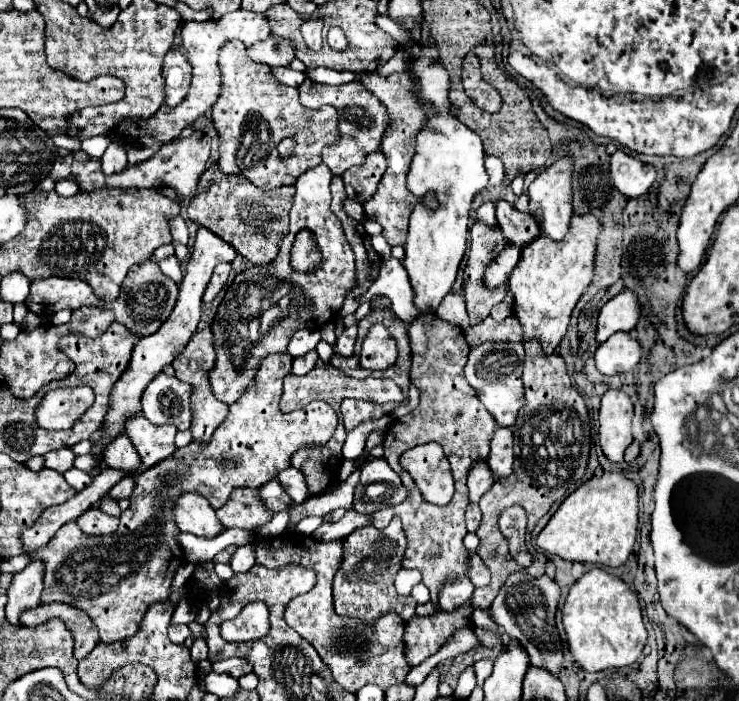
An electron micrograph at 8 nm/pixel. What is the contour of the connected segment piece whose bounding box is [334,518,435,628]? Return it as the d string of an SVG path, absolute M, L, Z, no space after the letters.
M394 518L384 530L376 530L374 526L362 526L354 530L342 540L342 548L344 560L334 574L334 608L340 616L362 620L368 628L374 628L374 620L378 620L378 616L384 616L386 612L398 612L404 622L414 616L414 608L415 614L420 617L435 612L430 601L416 606L412 596L398 596L394 590L394 576L402 568L400 560L406 550L406 536L398 518Z

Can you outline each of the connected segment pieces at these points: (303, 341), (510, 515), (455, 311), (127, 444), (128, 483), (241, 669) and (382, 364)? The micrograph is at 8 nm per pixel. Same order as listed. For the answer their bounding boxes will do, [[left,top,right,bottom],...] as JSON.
[[288,330,320,358],[498,506,532,566],[436,292,470,330],[104,432,140,474],[108,476,134,500],[212,658,252,678],[360,324,398,368]]

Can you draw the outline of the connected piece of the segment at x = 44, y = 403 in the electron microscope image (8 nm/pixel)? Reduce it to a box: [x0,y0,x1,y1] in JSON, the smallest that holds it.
[34,386,93,428]

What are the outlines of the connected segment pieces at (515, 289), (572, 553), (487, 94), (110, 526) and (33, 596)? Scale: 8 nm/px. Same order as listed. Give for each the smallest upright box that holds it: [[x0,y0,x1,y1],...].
[[510,214,602,352],[536,468,638,568],[462,54,502,112],[76,508,120,536],[6,558,44,626]]

